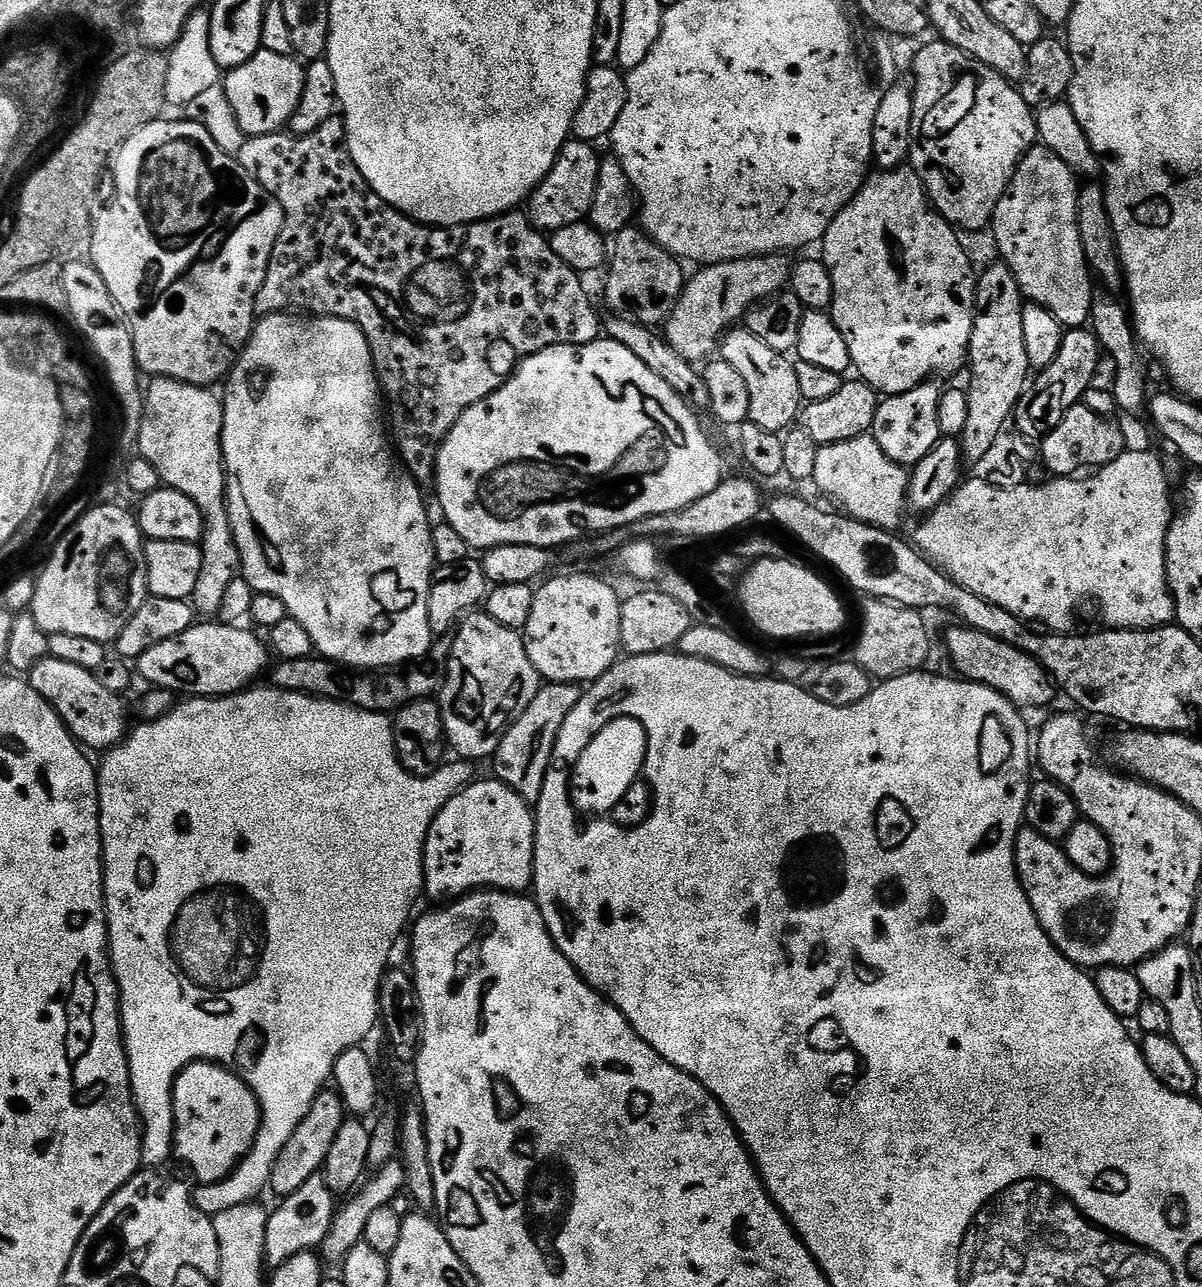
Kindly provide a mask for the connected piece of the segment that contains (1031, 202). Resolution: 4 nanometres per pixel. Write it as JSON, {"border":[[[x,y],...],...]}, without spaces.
{"border":[[[1035,144],[1016,169],[1008,195],[1000,200],[992,223],[1003,263],[1020,283],[1025,297],[1054,314],[1065,329],[1083,328],[1089,323],[1094,287],[1078,236],[1079,189],[1075,173],[1066,162],[1048,147]]]}

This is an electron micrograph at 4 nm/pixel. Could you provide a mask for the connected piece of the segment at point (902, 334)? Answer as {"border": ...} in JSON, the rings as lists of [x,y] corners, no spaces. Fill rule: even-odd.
{"border":[[[906,166],[895,167],[891,170],[880,170],[869,175],[859,190],[856,197],[844,207],[830,222],[828,233],[822,241],[824,253],[822,259],[832,275],[834,294],[832,295],[832,306],[830,315],[832,321],[842,330],[842,338],[846,338],[846,346],[850,350],[852,368],[857,372],[859,379],[864,380],[878,394],[889,396],[904,396],[912,392],[923,380],[931,376],[952,376],[960,367],[965,367],[968,359],[968,343],[972,337],[972,317],[976,311],[976,281],[977,273],[972,273],[972,260],[968,257],[966,249],[960,245],[957,229],[949,224],[935,208],[932,207],[924,190],[924,181],[919,171],[906,168]]]}

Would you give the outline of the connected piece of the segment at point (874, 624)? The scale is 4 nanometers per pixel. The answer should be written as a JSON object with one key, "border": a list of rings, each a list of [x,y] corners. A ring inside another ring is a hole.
{"border":[[[868,598],[863,602],[864,621],[860,624],[860,641],[856,644],[855,663],[881,681],[923,669],[927,665],[924,663],[928,660],[928,651],[932,648],[928,641],[928,628],[920,617],[923,615],[917,609],[903,608],[888,600]]]}

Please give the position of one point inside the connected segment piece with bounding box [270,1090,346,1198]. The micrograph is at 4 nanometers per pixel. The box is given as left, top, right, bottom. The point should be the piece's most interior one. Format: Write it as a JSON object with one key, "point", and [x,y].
{"point":[304,1156]}

